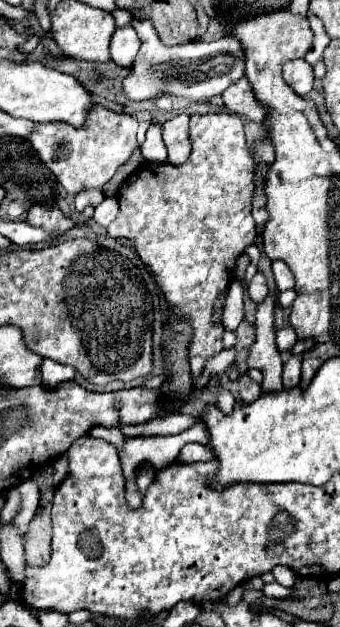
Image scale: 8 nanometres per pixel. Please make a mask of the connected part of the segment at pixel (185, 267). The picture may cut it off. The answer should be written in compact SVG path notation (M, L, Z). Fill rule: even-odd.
M193 114L189 126L191 154L183 164L143 164L133 172L119 188L119 214L113 224L107 226L111 238L127 238L135 244L135 250L147 270L153 274L157 286L165 294L171 312L187 320L193 328L193 338L189 342L189 366L191 378L197 380L203 374L203 366L209 358L223 350L223 324L213 322L215 302L221 292L227 292L233 280L235 262L241 252L255 244L255 220L251 214L253 206L253 158L245 148L243 120L237 114Z

